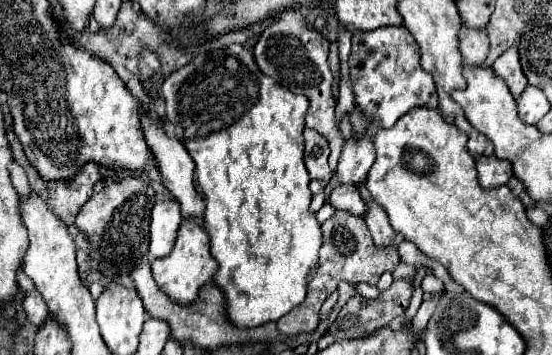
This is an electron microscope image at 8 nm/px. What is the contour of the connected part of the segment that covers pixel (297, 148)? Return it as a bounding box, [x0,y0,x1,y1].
[161,45,321,327]

